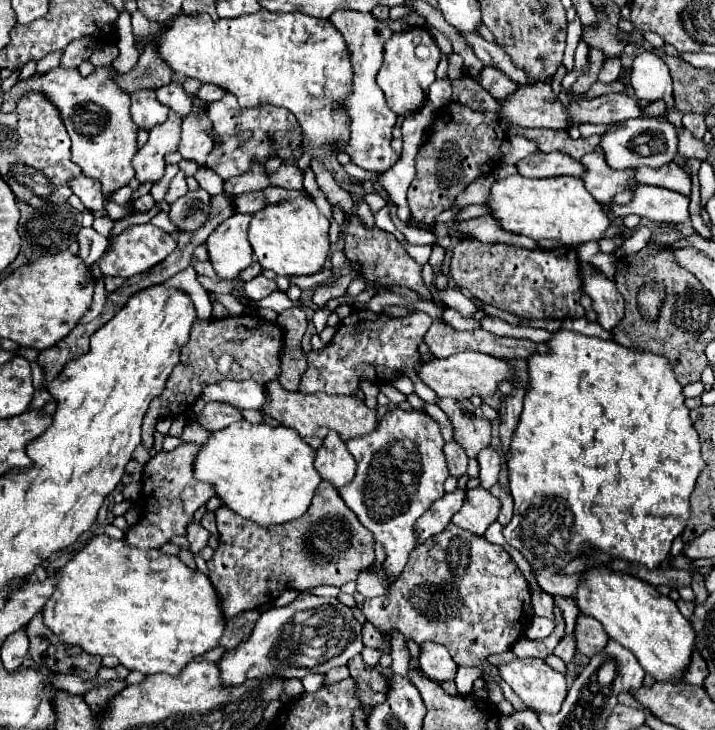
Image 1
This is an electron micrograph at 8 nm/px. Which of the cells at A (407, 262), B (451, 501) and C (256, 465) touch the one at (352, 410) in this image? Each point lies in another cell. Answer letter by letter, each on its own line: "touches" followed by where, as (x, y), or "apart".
A: apart
B: apart
C: touches (299, 435)

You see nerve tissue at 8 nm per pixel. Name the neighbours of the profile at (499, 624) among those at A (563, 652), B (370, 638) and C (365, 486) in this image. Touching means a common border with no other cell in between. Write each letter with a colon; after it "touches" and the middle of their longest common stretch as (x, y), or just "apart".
A: apart
B: touches (375, 627)
C: touches (406, 564)

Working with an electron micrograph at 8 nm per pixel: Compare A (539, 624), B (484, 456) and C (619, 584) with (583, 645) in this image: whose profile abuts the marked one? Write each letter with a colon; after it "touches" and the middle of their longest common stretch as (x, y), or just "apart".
A: apart
B: apart
C: touches (599, 622)

